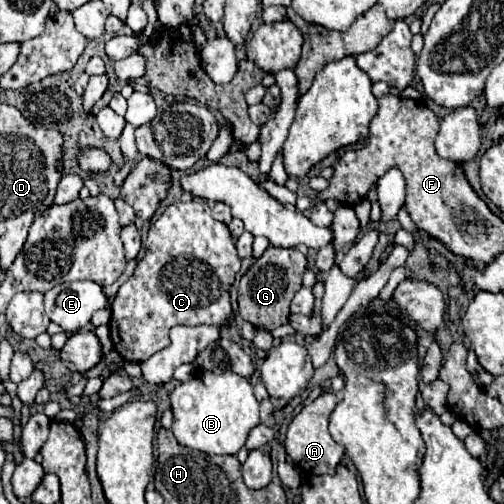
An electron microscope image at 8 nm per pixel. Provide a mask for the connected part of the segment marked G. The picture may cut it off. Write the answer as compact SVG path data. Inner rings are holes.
M268 247L262 257L252 259L248 271L242 275L238 285L238 305L240 317L252 323L256 329L274 331L276 327L288 323L290 315L290 301L294 293L302 287L302 275L308 269L306 255L298 249L282 249L282 247Z

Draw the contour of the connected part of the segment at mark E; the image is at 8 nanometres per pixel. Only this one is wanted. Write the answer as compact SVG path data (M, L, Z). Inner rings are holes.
M66 281L44 295L44 305L54 323L68 333L76 333L90 323L98 309L108 307L108 301L102 287L94 281Z

